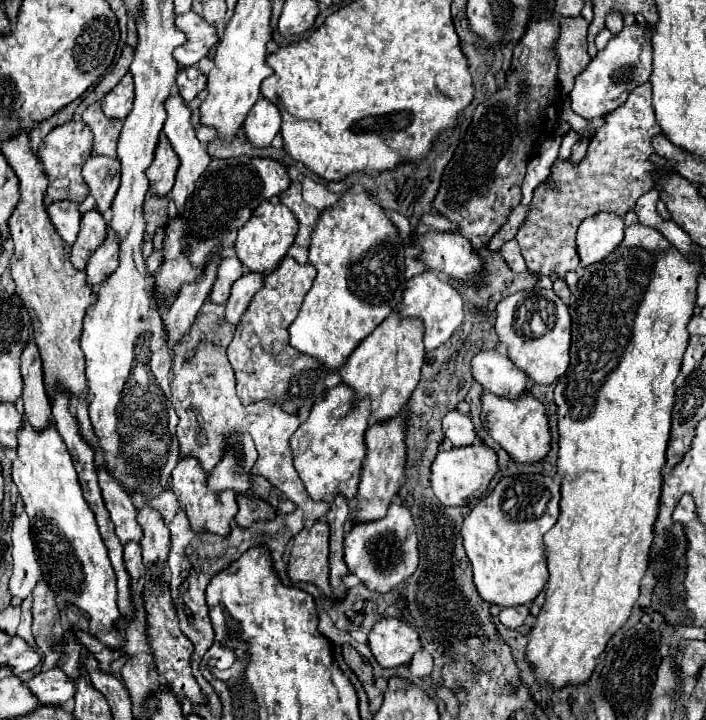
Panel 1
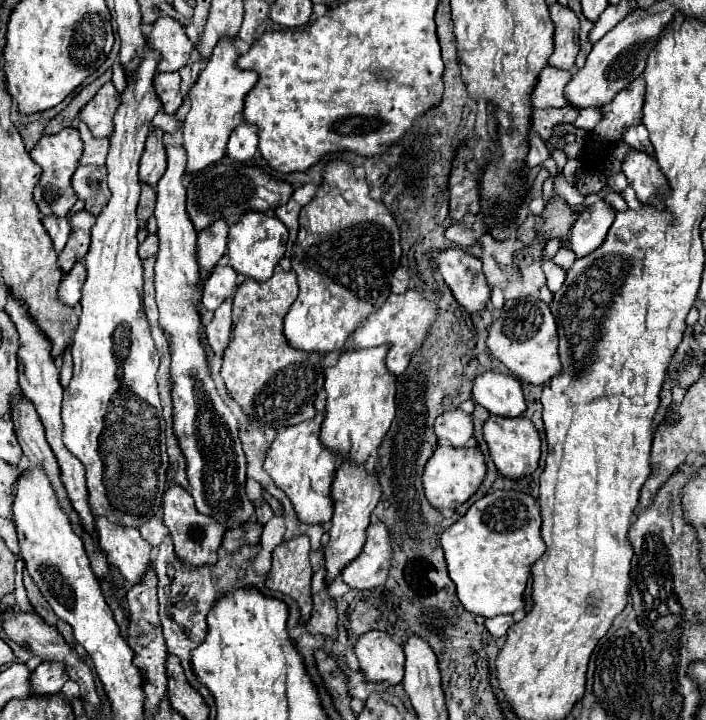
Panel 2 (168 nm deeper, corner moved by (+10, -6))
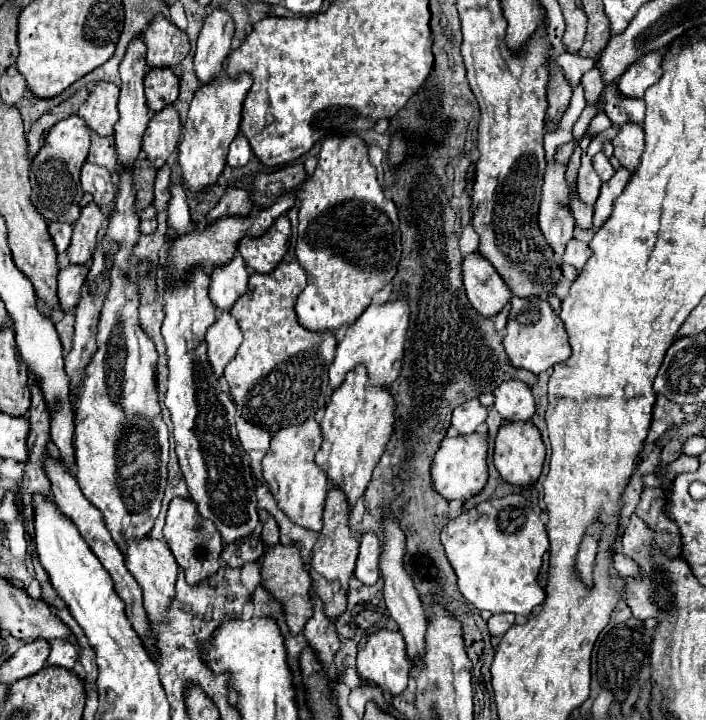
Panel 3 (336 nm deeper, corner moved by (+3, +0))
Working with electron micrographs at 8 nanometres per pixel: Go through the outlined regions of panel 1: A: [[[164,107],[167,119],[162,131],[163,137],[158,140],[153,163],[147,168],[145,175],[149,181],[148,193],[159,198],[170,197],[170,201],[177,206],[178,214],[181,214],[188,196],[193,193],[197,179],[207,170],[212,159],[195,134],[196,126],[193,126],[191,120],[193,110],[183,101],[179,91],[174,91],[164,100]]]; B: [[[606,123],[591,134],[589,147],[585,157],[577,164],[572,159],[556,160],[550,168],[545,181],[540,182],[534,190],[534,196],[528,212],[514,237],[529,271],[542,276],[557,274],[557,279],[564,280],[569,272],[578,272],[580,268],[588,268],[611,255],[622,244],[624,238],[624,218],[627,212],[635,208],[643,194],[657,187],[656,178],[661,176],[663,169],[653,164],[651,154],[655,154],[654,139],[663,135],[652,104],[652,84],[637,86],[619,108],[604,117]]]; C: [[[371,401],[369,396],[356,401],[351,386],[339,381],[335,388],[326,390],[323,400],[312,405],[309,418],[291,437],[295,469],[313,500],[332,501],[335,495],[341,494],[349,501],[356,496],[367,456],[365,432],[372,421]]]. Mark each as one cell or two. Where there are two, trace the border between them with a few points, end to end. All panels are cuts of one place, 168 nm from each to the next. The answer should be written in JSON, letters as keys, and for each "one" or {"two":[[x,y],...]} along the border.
{"A":{"two":[[162,137],[168,141],[179,162],[175,179],[167,194],[168,196]]},"B":{"two":[[622,219],[614,213],[601,211],[590,215],[578,226],[575,251],[581,267]]},"C":"one"}

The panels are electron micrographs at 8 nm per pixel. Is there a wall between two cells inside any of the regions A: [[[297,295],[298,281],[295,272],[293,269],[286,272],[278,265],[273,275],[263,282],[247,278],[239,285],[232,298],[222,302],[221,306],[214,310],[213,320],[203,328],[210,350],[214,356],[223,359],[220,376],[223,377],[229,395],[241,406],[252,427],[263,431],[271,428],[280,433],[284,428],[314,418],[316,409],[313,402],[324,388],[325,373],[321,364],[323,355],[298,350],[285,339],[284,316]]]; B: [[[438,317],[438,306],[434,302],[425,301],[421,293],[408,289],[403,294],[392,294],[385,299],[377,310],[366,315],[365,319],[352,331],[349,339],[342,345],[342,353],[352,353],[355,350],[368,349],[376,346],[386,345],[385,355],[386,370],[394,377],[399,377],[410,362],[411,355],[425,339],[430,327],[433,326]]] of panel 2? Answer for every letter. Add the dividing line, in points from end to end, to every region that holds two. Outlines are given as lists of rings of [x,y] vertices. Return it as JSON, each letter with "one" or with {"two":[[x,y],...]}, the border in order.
{"A":{"two":[[232,298],[231,323],[233,325],[231,327],[229,343],[224,349],[222,357]]},"B":"one"}

